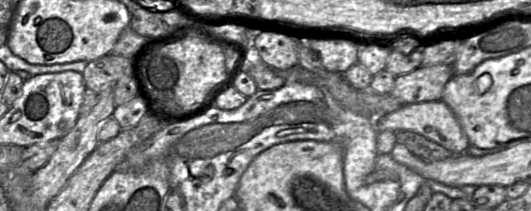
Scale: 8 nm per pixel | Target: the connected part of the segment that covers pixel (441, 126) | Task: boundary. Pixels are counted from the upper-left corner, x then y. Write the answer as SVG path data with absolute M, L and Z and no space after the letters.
M442 100L403 105L396 111L376 118L374 120L374 126L377 132L385 130L393 132L413 131L438 143L454 154L465 153L470 145L469 139L458 119Z

